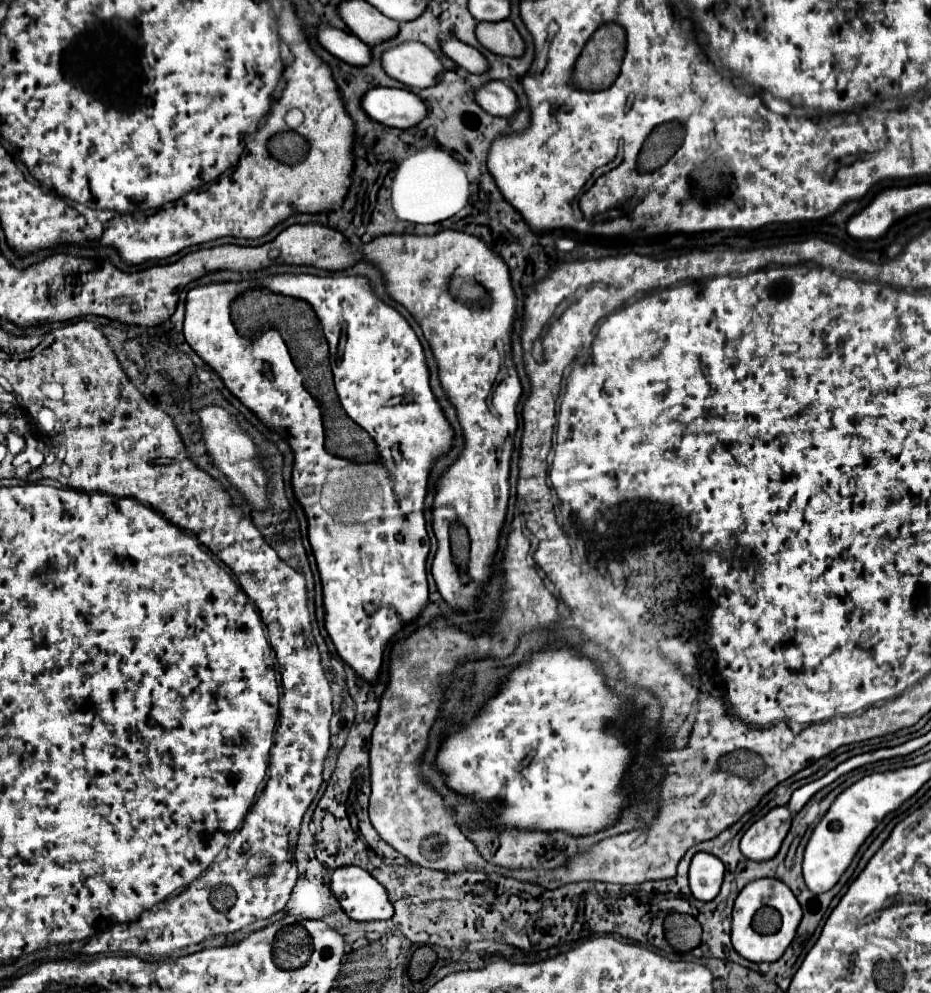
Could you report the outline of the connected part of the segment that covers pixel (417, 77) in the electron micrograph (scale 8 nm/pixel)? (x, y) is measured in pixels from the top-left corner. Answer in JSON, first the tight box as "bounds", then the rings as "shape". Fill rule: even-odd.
{"bounds":[381,43,443,87],"shape":[[[401,43],[381,57],[383,69],[393,79],[405,83],[407,87],[431,87],[439,81],[443,71],[441,59],[423,43]]]}

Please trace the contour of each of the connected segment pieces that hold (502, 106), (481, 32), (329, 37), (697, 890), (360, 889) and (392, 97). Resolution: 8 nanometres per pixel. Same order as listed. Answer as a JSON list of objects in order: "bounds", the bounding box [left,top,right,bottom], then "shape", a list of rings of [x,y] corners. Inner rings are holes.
[{"bounds":[477,81,519,117],"shape":[[[491,81],[485,87],[481,87],[477,91],[477,103],[495,117],[509,117],[515,115],[515,111],[519,109],[515,91],[503,81]]]},{"bounds":[477,19,525,57],"shape":[[[509,19],[497,23],[481,21],[477,25],[477,39],[495,55],[521,57],[525,53],[525,41]]]},{"bounds":[317,25,371,67],"shape":[[[321,25],[317,31],[317,39],[331,55],[349,65],[365,67],[371,63],[371,47],[357,39],[357,35],[353,33]]]},{"bounds":[689,853,725,901],"shape":[[[697,853],[689,867],[689,885],[693,897],[699,901],[711,901],[717,897],[723,883],[725,867],[711,853]]]},{"bounds":[331,867,393,921],"shape":[[[361,867],[335,869],[331,891],[353,921],[385,921],[393,917],[393,905],[385,887]]]},{"bounds":[363,89,427,129],"shape":[[[369,89],[363,97],[363,109],[371,119],[397,129],[415,127],[427,115],[425,101],[409,89]]]}]

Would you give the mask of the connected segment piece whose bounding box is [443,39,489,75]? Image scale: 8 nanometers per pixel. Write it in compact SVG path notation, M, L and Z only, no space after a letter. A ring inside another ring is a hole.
M449 39L443 43L443 53L447 57L451 57L457 65L461 65L463 69L467 69L469 73L477 73L481 75L481 71L487 71L489 69L489 63L487 59L475 49L475 47L469 47L457 39Z

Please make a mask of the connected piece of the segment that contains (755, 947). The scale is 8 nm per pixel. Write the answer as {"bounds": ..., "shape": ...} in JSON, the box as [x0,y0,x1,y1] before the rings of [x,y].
{"bounds":[731,879,803,961],"shape":[[[757,879],[745,885],[745,889],[735,899],[733,907],[733,929],[731,941],[735,951],[747,961],[777,961],[785,949],[791,945],[795,931],[801,923],[803,911],[793,891],[779,879]]]}

